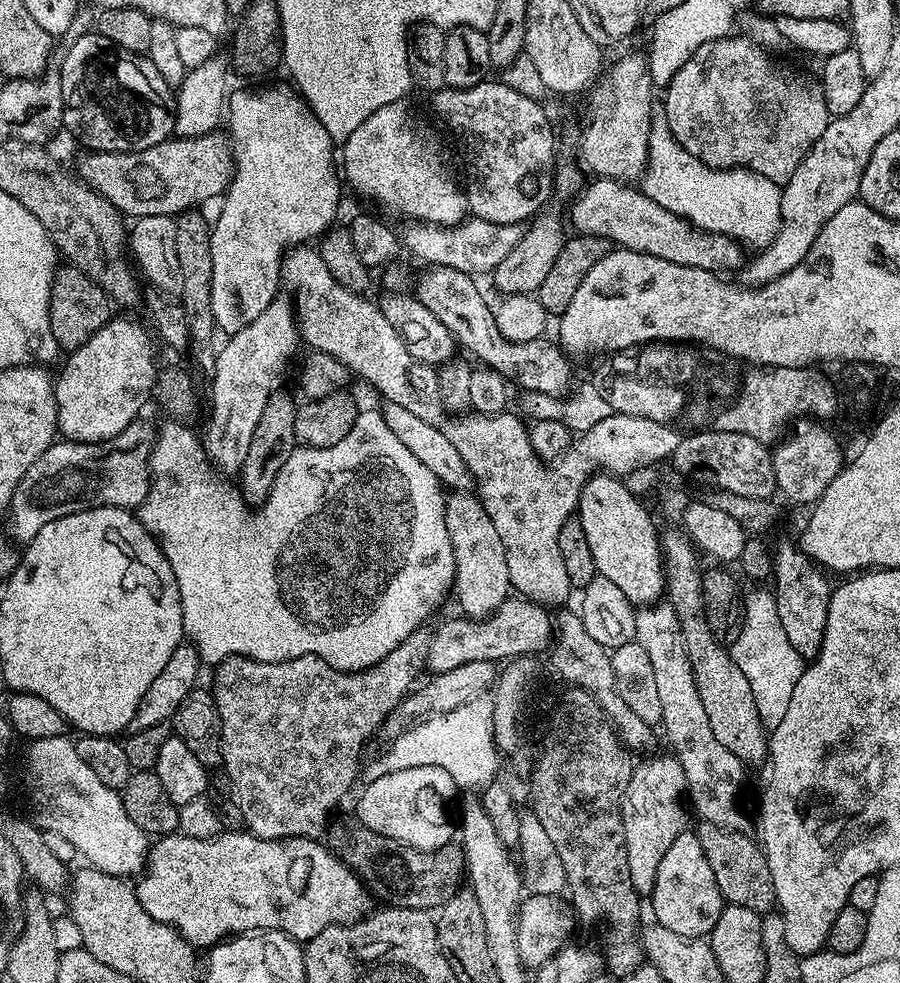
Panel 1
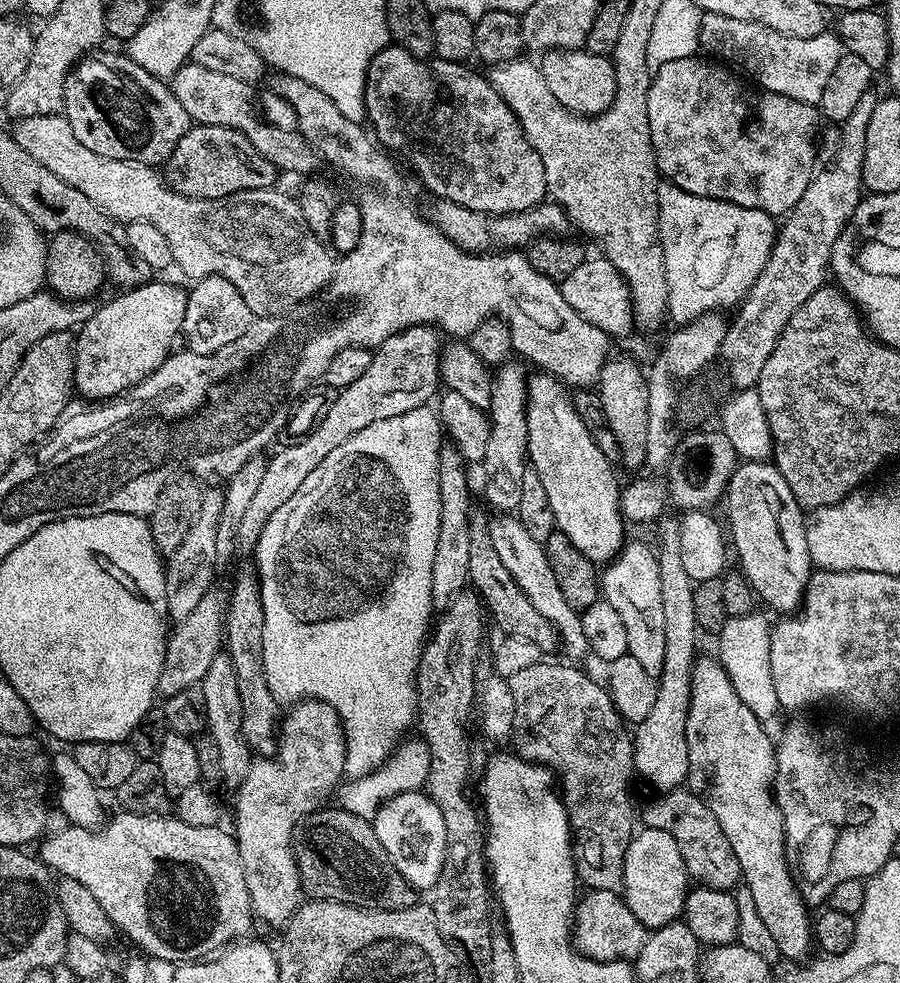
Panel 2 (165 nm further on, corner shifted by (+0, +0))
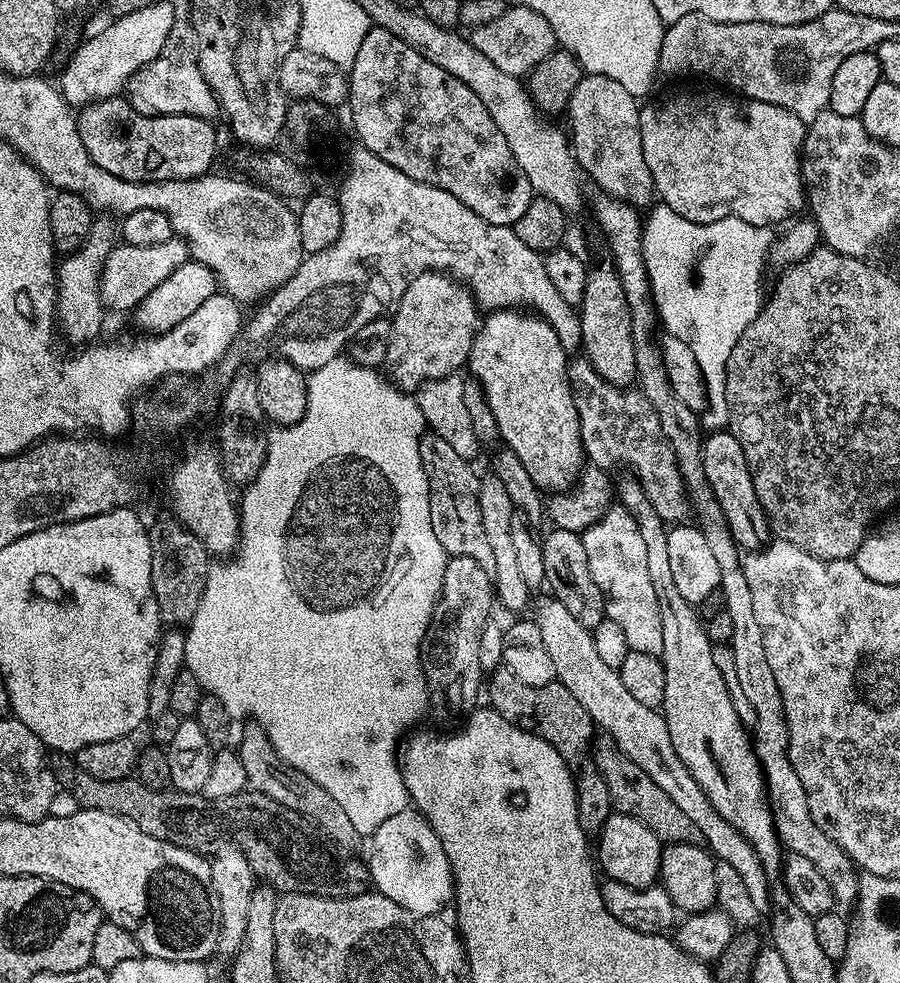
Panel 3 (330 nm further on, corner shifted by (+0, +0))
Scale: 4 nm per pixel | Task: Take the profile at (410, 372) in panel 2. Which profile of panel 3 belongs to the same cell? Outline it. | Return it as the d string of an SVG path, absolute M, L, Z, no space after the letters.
M423 272L422 274L418 274L418 278L414 278L410 282L410 286L406 286L406 290L402 294L402 298L398 301L390 316L392 321L390 350L386 350L386 358L383 363L383 367L385 369L388 368L388 372L386 371L387 379L391 380L392 383L401 390L415 390L419 388L420 385L425 384L427 380L437 380L443 376L450 376L459 373L468 363L468 354L472 349L472 339L476 336L476 329L478 327L478 316L476 320L476 312L478 313L476 299L472 297L472 293L468 291L467 287L465 287L461 281L443 272Z

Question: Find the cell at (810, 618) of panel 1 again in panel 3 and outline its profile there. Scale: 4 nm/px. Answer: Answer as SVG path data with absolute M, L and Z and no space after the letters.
M721 430L707 433L703 437L703 442L702 466L710 482L710 490L714 490L718 506L722 506L724 521L728 523L728 529L732 532L737 545L748 550L767 545L770 540L768 520L758 502L758 494L754 494L754 482L748 473L746 454L742 454L738 438L734 438L731 431Z

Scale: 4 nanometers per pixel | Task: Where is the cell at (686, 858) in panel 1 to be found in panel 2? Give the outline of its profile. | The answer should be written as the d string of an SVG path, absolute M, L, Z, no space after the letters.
M647 826L641 829L633 835L626 850L622 895L630 910L634 910L634 918L638 918L645 928L653 930L683 917L684 903L690 891L690 877L682 850L678 850L678 842L674 842L666 830Z

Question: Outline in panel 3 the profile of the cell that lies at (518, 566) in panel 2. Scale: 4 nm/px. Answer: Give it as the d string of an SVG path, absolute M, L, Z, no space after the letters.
M555 598L547 599L537 602L534 619L542 634L542 642L554 662L554 674L558 683L566 686L566 690L570 690L570 694L574 694L574 698L582 702L593 725L613 740L618 750L622 750L626 758L633 760L663 790L666 798L670 798L670 802L674 802L674 806L678 806L678 810L682 810L686 818L694 822L699 839L713 857L719 862L727 862L733 870L742 874L742 883L746 885L754 906L761 914L767 913L773 907L773 889L768 888L769 873L765 872L762 862L758 862L754 846L750 846L748 839L734 830L734 826L730 826L730 822L726 822L726 818L722 818L722 814L718 814L714 806L710 806L710 800L706 798L706 794L702 794L702 786L694 782L690 770L686 770L682 758L678 758L670 742L670 730L664 721L663 711L642 706L642 702L635 700L626 691L619 671L602 662L590 629L582 626L582 622L577 622L570 610L562 606L562 602Z

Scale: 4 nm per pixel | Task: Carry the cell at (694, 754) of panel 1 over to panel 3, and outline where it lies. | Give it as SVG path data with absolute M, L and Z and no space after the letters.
M609 507L600 520L585 528L583 533L586 558L590 561L590 574L598 582L604 595L607 619L618 622L626 633L629 649L638 654L662 654L662 618L658 615L658 597L646 570L646 542L638 530L638 522L625 508Z

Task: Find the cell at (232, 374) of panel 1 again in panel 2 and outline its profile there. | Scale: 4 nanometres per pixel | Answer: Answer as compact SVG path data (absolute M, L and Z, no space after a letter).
M208 486L201 494L201 509L194 517L181 545L166 560L164 577L166 578L166 602L168 614L173 621L186 618L208 592L213 591L212 580L217 579L214 570L215 531L218 530L218 518L222 511L224 493L219 487Z

